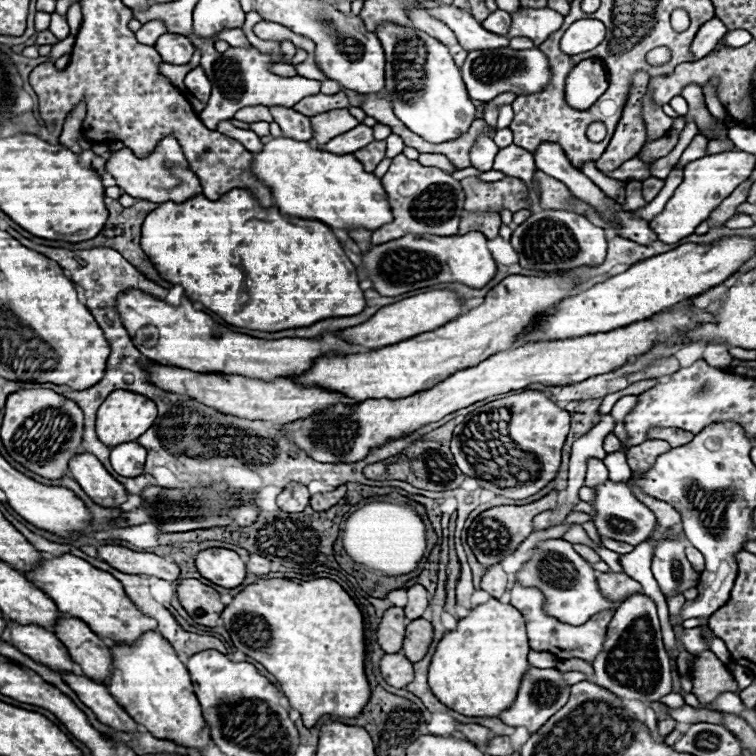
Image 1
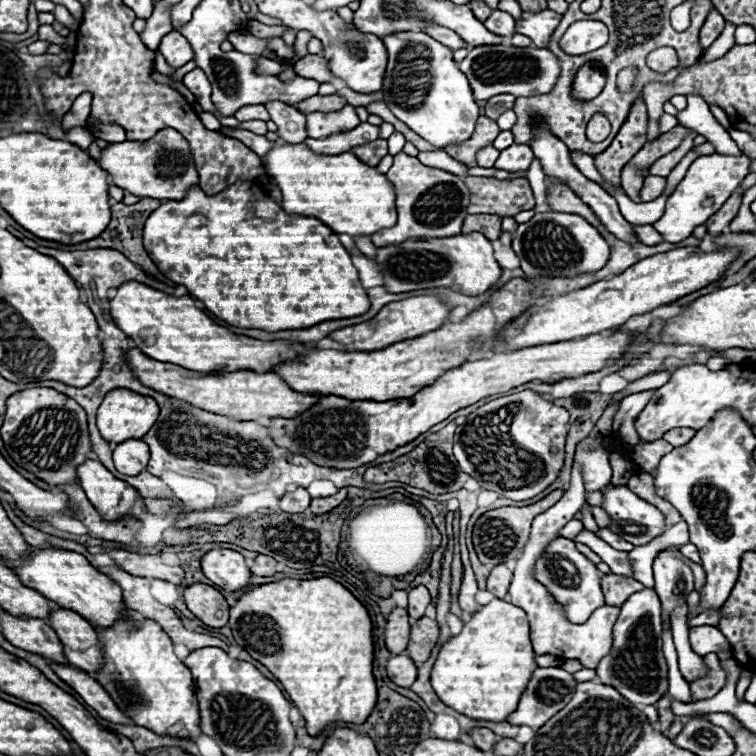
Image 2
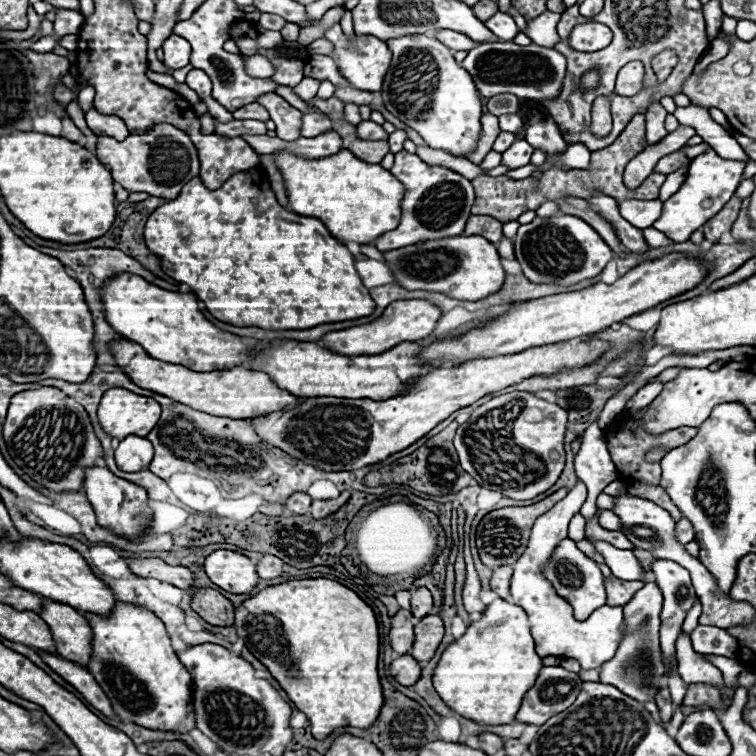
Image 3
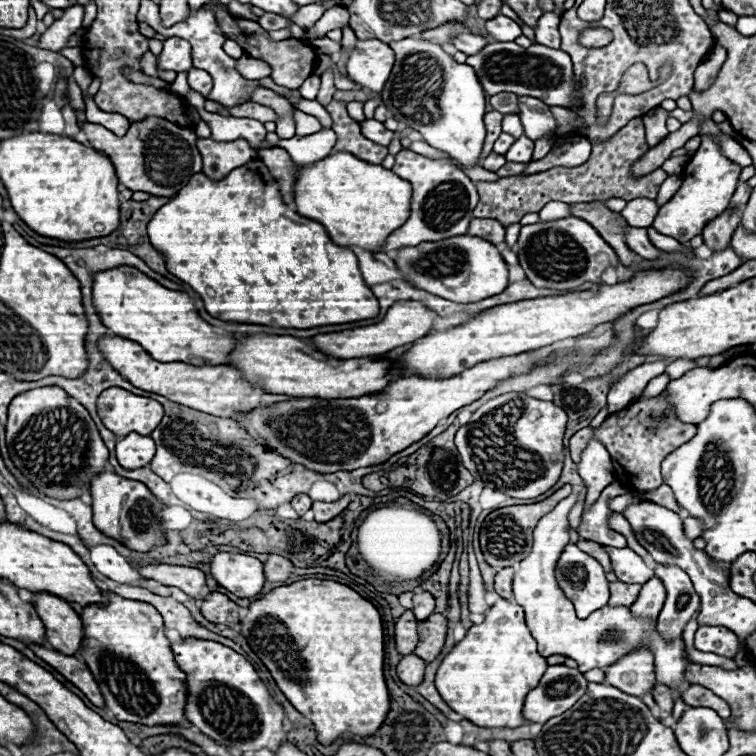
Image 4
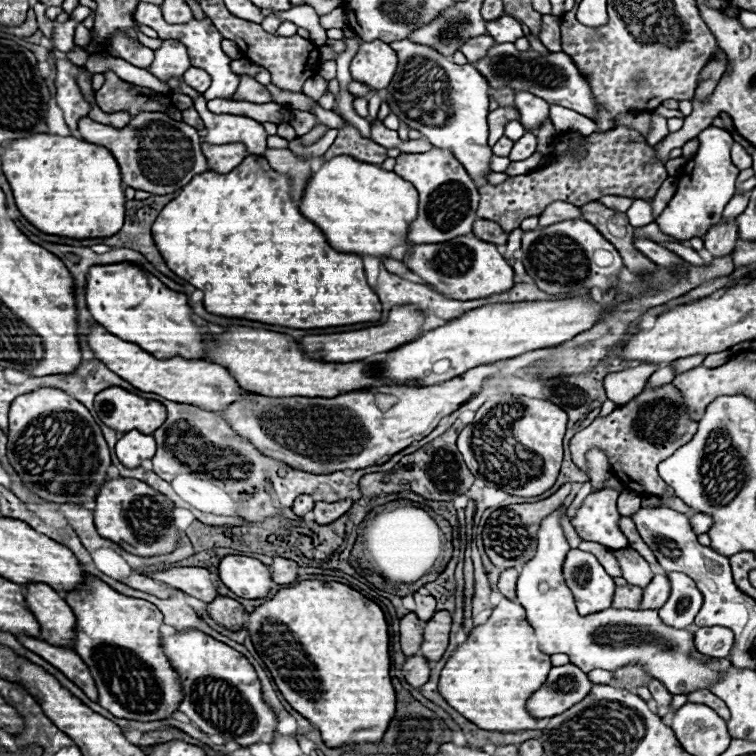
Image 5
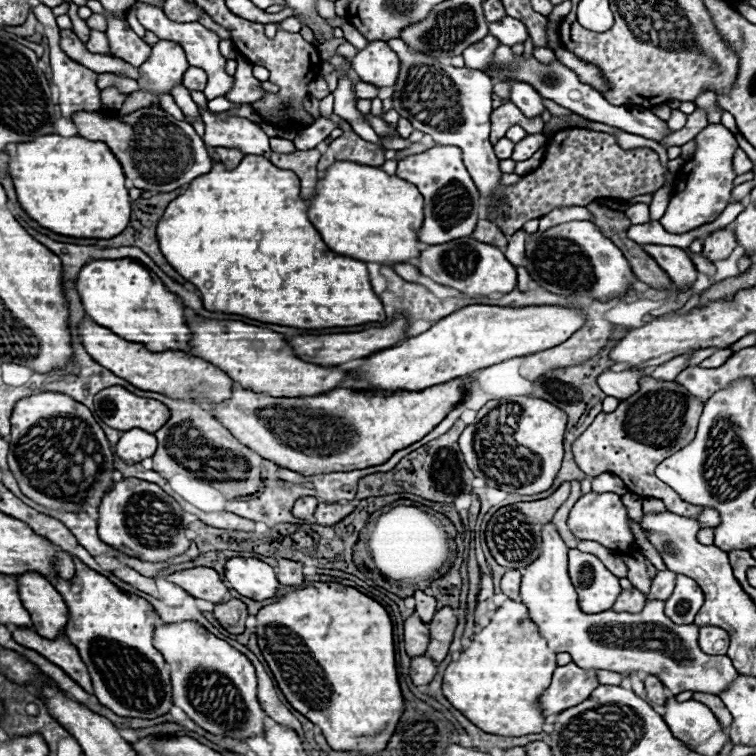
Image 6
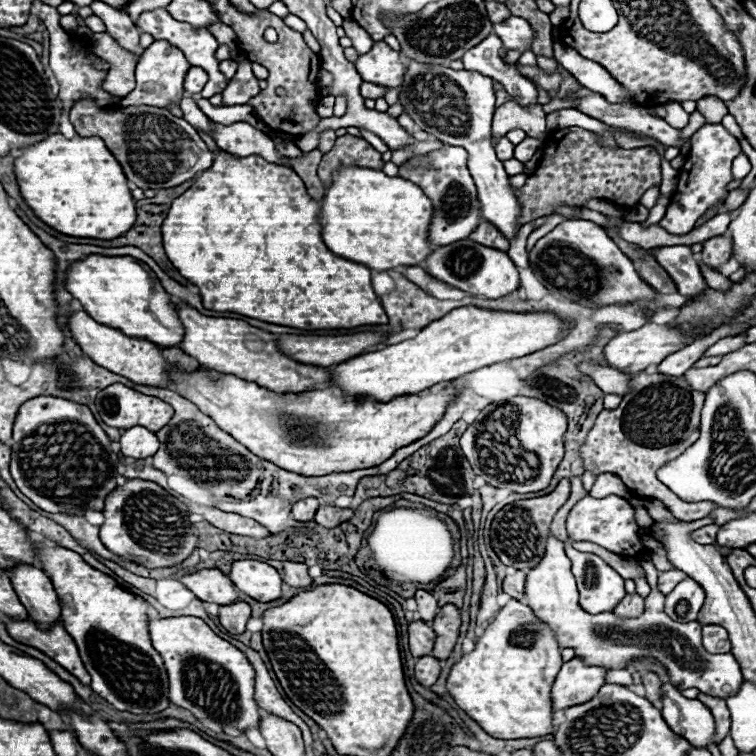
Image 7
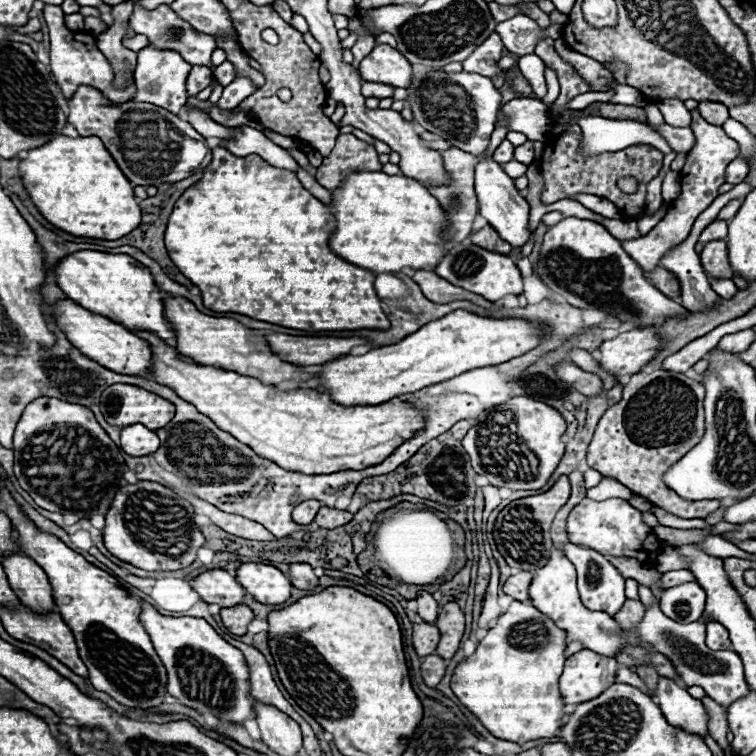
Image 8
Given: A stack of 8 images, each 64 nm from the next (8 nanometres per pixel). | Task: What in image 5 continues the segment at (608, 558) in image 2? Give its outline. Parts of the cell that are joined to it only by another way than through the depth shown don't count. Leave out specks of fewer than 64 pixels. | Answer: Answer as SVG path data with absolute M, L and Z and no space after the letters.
M632 548L614 550L614 556L616 556L618 566L622 570L622 578L628 584L638 584L640 588L650 584L650 578L654 576L654 572L650 570L648 562L636 550L632 550Z

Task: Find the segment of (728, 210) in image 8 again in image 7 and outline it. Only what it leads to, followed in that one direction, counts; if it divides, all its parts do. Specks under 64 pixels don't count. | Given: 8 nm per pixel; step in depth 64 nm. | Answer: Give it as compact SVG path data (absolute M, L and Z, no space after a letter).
M742 188L732 190L732 192L728 194L726 202L724 202L724 210L736 210L736 208L740 208L740 206L744 204L746 196L748 196L748 190L742 190Z

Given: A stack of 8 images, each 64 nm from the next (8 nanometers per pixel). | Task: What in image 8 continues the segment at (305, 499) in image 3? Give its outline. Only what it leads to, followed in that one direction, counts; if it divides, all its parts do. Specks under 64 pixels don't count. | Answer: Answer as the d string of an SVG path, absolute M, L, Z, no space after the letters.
M306 500L302 504L298 504L292 512L292 518L296 524L310 524L314 520L314 516L318 514L318 508L322 506L322 502L318 500Z

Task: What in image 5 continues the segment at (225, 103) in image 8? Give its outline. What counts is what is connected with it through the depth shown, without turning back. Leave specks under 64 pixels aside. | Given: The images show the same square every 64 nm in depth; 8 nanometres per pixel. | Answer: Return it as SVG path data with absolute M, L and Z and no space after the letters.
M240 76L240 86L234 94L234 100L246 100L246 102L254 102L254 104L268 104L274 102L272 94L266 90L266 86L258 84L254 78L250 76Z

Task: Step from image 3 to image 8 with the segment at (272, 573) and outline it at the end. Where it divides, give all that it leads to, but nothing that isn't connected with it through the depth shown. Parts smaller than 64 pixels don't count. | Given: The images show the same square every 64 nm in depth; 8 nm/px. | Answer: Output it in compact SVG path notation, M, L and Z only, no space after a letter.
M290 564L290 572L288 572L288 580L292 582L294 588L300 590L314 590L318 586L318 578L312 572L310 564Z

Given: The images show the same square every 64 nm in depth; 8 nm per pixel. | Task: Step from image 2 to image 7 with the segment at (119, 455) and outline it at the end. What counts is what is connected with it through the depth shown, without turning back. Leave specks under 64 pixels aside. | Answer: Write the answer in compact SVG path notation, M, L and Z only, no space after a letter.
M134 426L124 430L122 438L120 438L120 452L128 458L148 458L158 450L160 442L156 438L154 432L142 428L142 426Z

